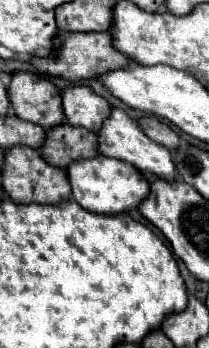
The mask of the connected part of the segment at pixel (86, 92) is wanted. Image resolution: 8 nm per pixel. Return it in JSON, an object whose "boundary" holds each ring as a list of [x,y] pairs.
{"boundary":[[[71,87],[65,89],[61,95],[67,123],[75,127],[99,131],[113,111],[111,103],[97,95],[91,87]]]}

